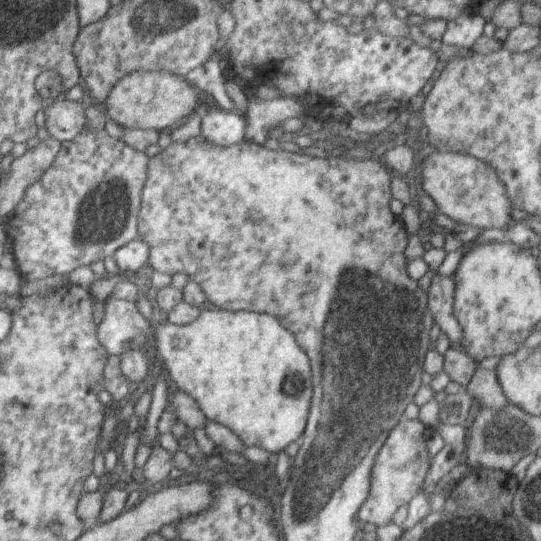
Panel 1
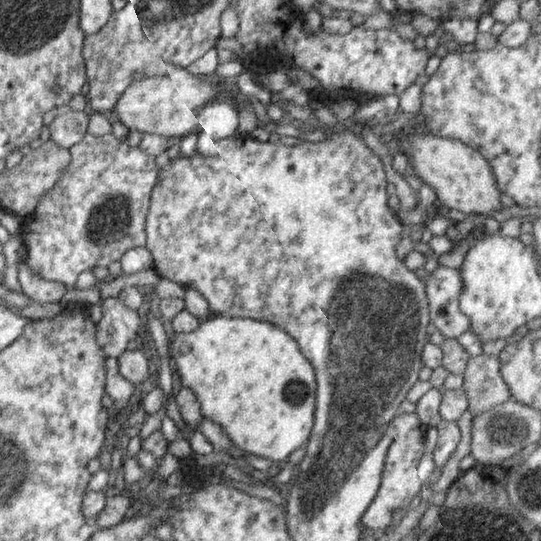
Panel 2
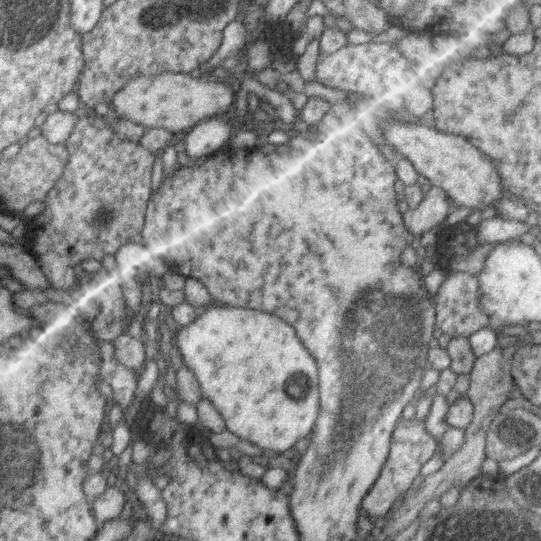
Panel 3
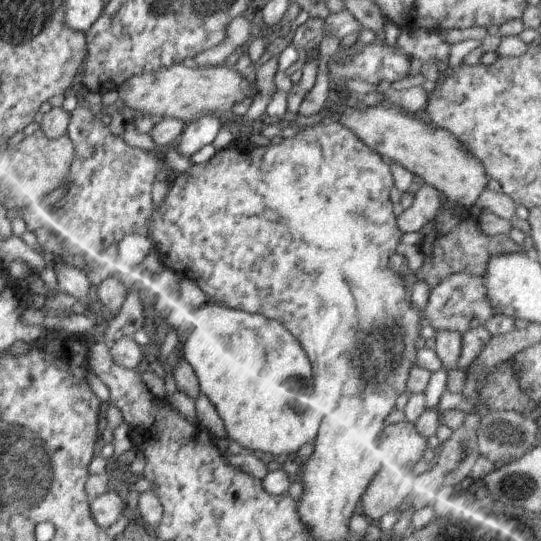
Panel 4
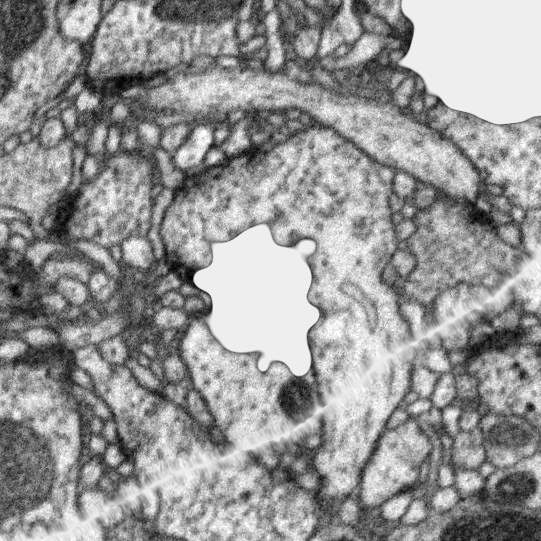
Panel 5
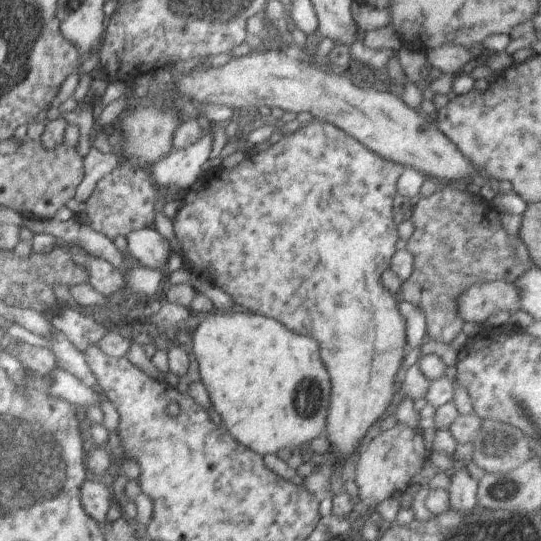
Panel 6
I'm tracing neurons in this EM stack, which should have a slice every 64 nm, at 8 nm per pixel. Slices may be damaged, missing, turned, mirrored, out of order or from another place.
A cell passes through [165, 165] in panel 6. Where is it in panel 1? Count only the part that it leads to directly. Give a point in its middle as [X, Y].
[219, 127]

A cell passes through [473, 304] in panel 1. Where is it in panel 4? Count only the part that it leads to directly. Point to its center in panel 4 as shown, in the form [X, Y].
[518, 285]

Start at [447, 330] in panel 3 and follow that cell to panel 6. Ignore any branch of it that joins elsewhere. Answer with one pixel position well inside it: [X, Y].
[474, 305]

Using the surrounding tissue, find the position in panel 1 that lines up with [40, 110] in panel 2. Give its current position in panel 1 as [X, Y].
[36, 103]

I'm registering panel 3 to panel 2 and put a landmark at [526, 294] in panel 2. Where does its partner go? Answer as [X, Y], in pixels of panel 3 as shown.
[534, 298]

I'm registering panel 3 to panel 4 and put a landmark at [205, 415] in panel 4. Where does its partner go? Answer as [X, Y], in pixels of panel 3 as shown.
[205, 409]

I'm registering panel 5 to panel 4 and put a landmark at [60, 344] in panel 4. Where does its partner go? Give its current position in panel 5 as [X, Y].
[51, 344]

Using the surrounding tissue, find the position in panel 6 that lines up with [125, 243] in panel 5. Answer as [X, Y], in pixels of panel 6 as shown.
[130, 240]

